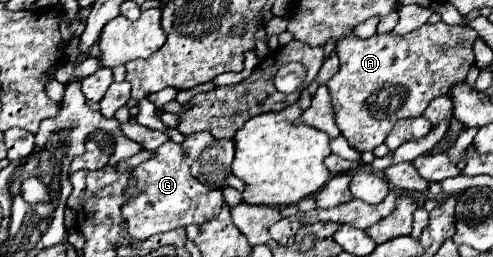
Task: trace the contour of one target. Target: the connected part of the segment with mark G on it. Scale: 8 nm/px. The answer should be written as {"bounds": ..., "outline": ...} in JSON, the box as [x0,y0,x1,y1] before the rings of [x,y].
{"bounds":[123,132,223,240],"outline":[[[195,132],[185,138],[183,144],[175,144],[167,140],[161,148],[155,150],[155,158],[143,162],[133,170],[131,184],[127,188],[127,204],[123,206],[123,216],[127,220],[127,230],[133,238],[145,240],[153,234],[175,230],[181,226],[209,222],[215,218],[223,206],[221,190],[213,190],[199,180],[195,180],[189,172],[189,166],[199,158],[201,150],[209,146],[213,136],[209,132]]]}

